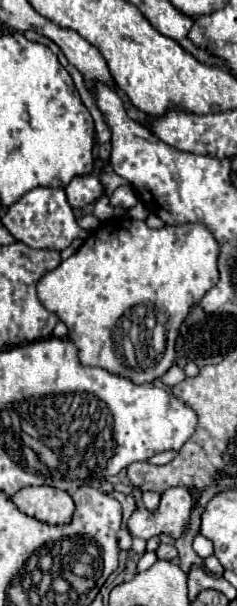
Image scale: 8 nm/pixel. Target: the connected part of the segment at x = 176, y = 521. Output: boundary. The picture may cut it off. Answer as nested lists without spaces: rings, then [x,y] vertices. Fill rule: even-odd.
[[[168,488],[162,492],[160,506],[156,510],[138,508],[130,520],[128,530],[132,536],[138,538],[152,538],[158,534],[168,534],[172,538],[182,536],[184,526],[190,520],[192,504],[188,504],[188,490],[186,488]]]

